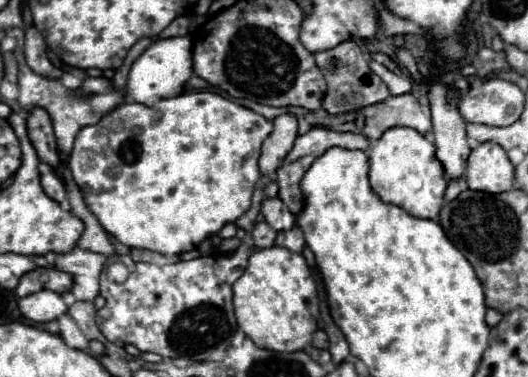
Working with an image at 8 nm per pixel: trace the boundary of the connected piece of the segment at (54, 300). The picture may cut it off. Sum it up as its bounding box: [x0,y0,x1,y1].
[19,289,67,323]

